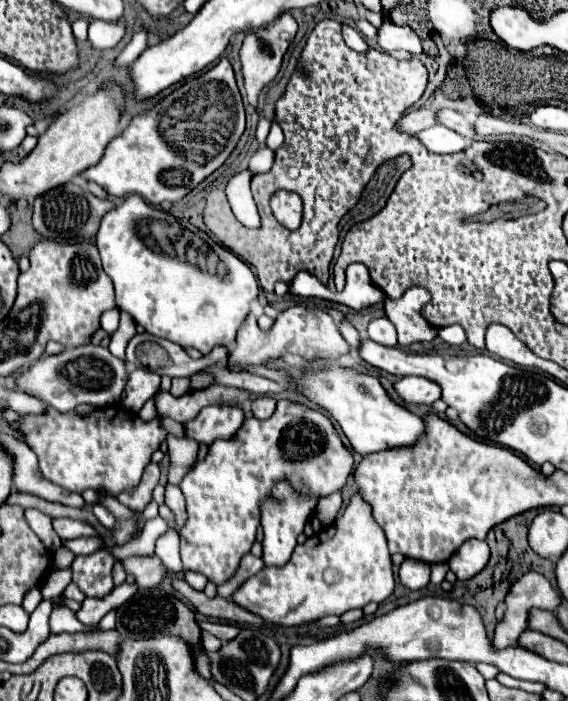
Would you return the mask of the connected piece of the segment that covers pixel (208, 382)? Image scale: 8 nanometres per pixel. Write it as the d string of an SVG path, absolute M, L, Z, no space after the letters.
M199 372L199 374L193 374L189 380L191 380L189 390L203 390L203 388L209 388L209 386L213 386L213 384L215 384L213 374L209 374L209 372Z

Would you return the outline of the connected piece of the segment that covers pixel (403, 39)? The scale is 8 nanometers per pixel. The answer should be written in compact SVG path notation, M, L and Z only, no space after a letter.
M383 22L383 26L379 28L377 44L382 50L379 52L393 52L393 50L407 50L411 54L423 52L419 36L409 26L397 26L389 22Z

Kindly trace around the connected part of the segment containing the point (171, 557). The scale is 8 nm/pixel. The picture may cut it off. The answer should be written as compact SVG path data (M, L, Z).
M169 530L167 534L163 534L163 536L157 540L155 554L161 558L161 562L163 562L169 570L173 570L173 572L181 572L181 570L183 570L181 556L179 556L179 536L177 536L177 532Z

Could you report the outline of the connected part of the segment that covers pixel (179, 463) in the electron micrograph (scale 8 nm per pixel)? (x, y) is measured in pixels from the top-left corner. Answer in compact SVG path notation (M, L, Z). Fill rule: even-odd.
M173 434L167 436L169 444L169 458L171 458L171 470L169 470L169 482L171 484L180 484L181 478L191 470L197 458L199 446L193 444L187 438L177 438Z

